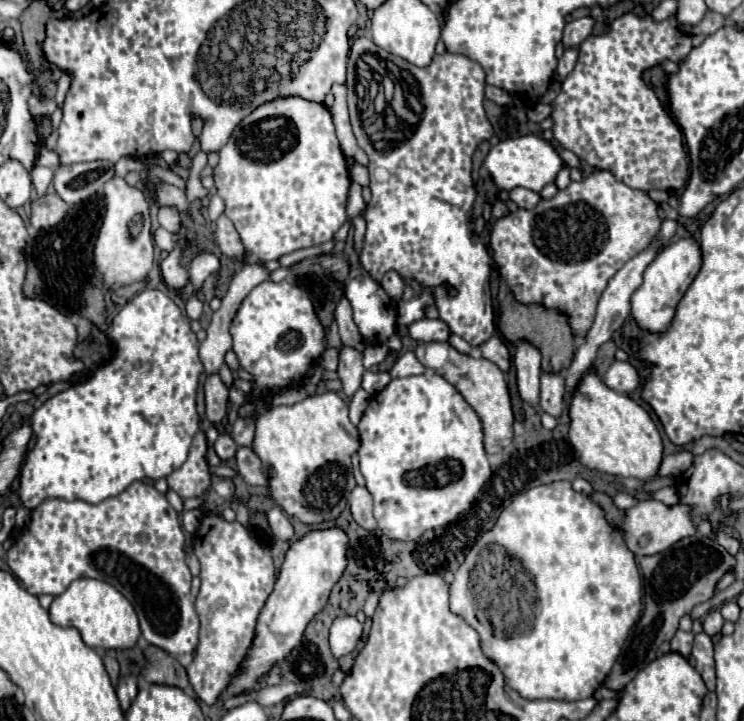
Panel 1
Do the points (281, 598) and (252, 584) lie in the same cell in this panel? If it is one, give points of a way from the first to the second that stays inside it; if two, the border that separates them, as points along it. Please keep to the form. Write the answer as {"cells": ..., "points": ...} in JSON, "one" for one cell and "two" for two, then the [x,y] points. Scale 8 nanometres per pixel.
{"cells":"two","points":[[241,667],[241,664],[250,654],[261,610],[265,607],[266,601],[273,593],[278,564]]}

